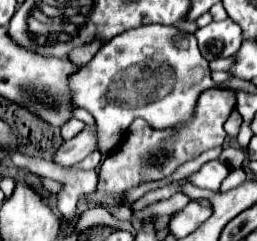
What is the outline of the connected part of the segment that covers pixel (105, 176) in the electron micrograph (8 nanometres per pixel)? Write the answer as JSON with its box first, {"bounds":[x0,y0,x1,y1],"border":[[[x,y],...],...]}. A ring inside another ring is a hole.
{"bounds":[78,89,236,217],"border":[[[208,89],[204,91],[202,99],[198,99],[198,111],[196,117],[190,119],[190,123],[186,123],[186,127],[178,127],[178,129],[170,129],[170,131],[158,131],[152,129],[144,119],[136,119],[126,133],[124,145],[120,145],[120,149],[116,153],[110,153],[106,157],[106,161],[100,167],[100,191],[90,195],[88,203],[78,203],[78,217],[90,209],[90,203],[102,203],[102,205],[120,205],[118,203],[118,195],[124,189],[136,187],[144,181],[152,181],[152,179],[164,179],[170,177],[182,163],[202,155],[208,149],[220,147],[226,139],[226,133],[222,129],[224,121],[228,119],[228,115],[232,113],[236,105],[236,95],[234,91],[224,91],[224,89]],[[104,193],[112,193],[114,199],[106,197]]]}

